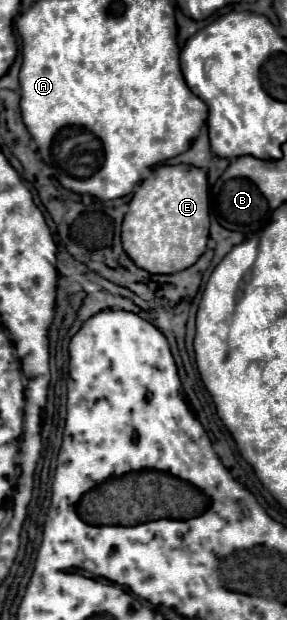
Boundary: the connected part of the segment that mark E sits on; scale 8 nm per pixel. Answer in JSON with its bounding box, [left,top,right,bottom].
[122,164,208,274]

